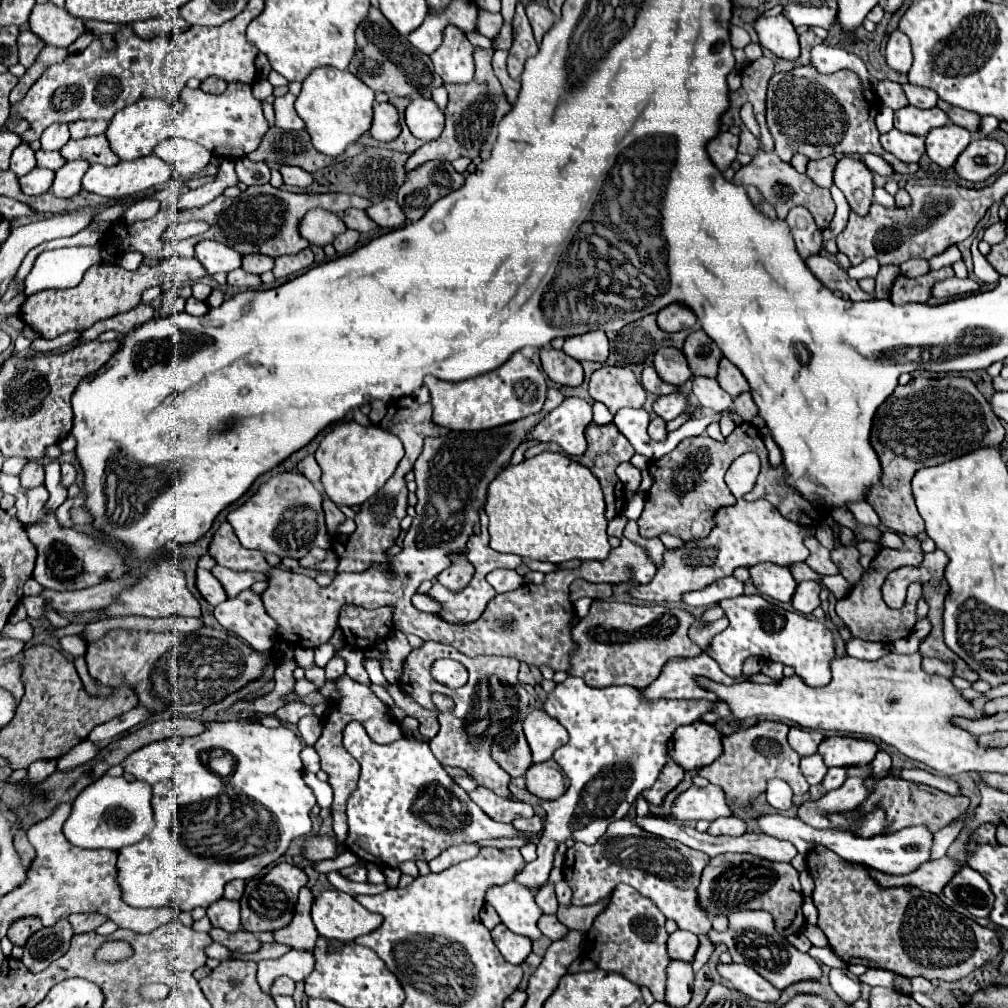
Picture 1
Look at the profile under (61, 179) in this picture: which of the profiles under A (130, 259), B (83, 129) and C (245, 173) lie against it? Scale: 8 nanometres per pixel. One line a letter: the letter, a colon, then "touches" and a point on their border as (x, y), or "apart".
A: apart
B: apart
C: apart

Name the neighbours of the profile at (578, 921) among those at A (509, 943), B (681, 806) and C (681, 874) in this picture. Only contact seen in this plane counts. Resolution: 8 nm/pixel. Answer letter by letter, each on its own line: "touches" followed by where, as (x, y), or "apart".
A: apart
B: apart
C: touches (590, 904)

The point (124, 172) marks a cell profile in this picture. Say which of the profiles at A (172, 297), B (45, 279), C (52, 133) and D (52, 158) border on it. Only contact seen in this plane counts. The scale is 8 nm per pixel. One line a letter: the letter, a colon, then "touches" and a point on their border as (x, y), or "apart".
A: apart
B: apart
C: apart
D: apart

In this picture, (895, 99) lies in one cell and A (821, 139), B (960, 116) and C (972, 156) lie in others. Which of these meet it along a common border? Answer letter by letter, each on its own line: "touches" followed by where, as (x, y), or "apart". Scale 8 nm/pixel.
A: touches (878, 97)
B: apart
C: apart

